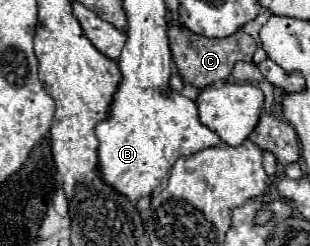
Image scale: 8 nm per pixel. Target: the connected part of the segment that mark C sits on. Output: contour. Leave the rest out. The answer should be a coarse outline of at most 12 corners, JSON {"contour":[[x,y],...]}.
{"contour":[[169,26],[183,80],[205,88],[251,62],[255,40],[243,30],[207,38]]}

